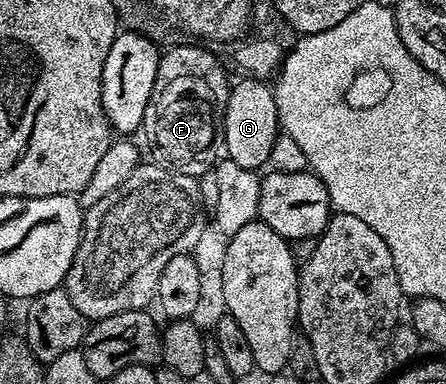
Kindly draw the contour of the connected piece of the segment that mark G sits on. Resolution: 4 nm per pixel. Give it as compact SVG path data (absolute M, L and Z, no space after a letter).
M263 78L241 79L241 83L231 84L228 93L222 147L227 158L242 165L242 169L256 171L260 166L263 168L267 164L270 149L274 146L276 136L281 130L280 118L276 112L276 92Z

